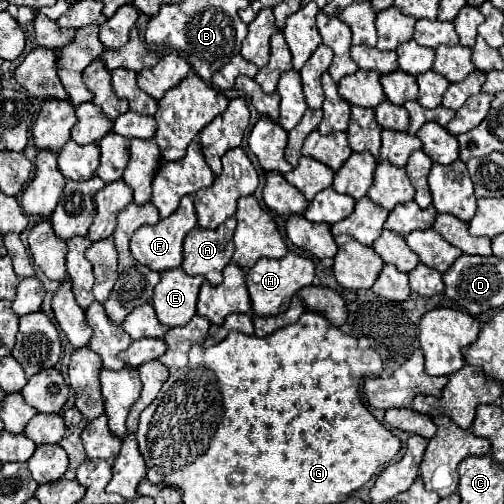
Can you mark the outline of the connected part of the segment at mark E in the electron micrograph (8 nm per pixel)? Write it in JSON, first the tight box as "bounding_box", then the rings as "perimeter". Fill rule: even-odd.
{"bounding_box":[152,267,204,327],"perimeter":[[[180,267],[162,271],[152,297],[158,321],[168,327],[186,325],[196,315],[196,299],[202,283],[204,277],[190,277]]]}

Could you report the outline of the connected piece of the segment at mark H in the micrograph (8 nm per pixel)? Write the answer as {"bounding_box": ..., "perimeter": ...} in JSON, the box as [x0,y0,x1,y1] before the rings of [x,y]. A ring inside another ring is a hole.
{"bounding_box":[246,253,314,317],"perimeter":[[[288,253],[282,259],[258,259],[258,263],[246,273],[246,285],[252,301],[252,315],[274,317],[288,309],[288,303],[296,291],[312,285],[314,263],[298,253]]]}

